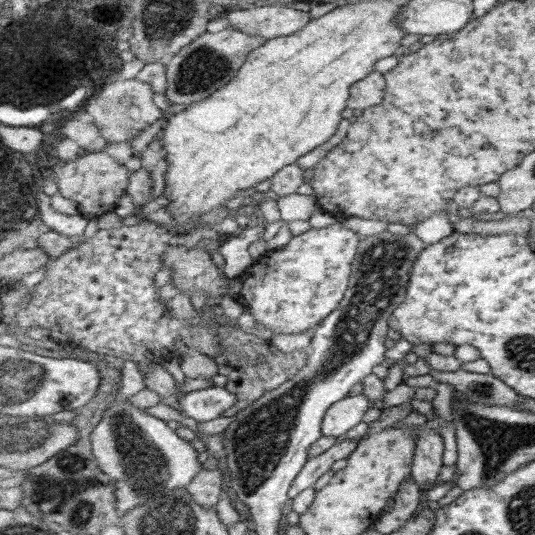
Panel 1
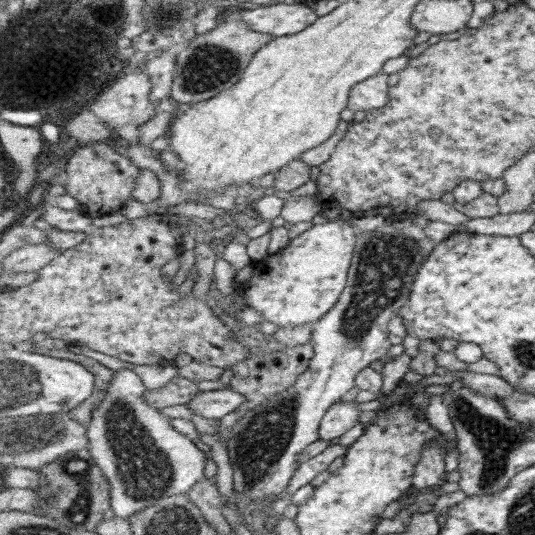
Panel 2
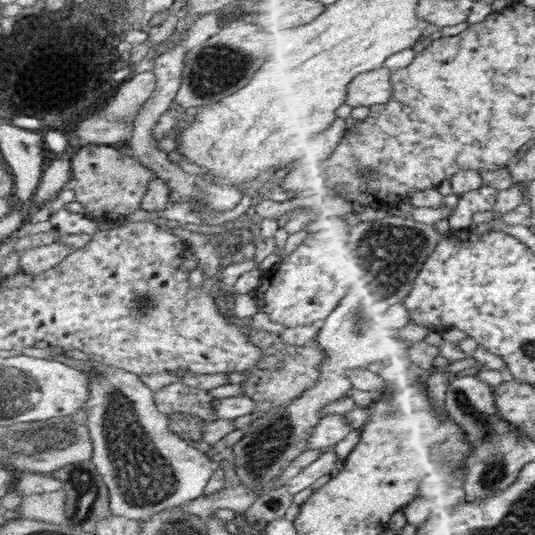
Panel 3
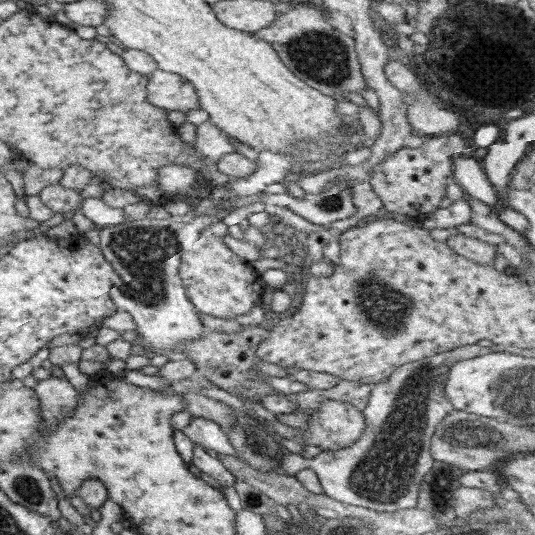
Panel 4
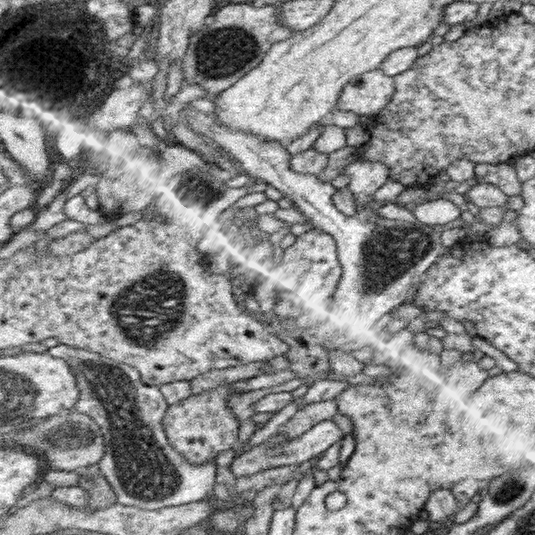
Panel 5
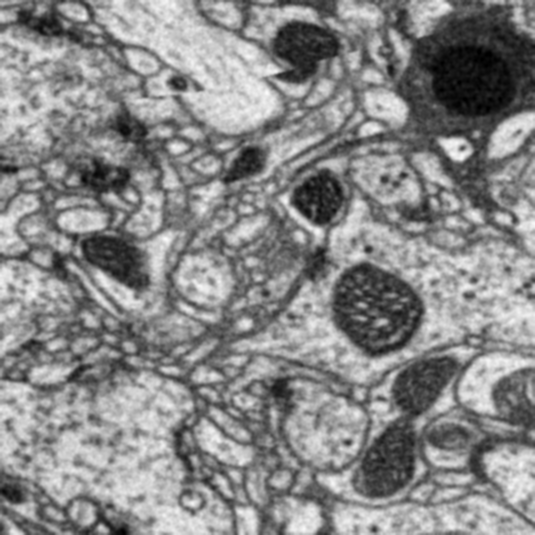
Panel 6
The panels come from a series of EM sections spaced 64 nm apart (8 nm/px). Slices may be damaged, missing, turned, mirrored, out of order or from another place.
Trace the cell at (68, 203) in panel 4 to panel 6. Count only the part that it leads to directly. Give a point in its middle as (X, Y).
(7, 242)

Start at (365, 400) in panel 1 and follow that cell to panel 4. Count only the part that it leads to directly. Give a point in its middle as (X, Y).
(202, 433)

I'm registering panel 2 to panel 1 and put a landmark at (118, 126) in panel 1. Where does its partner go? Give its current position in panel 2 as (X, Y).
(118, 126)

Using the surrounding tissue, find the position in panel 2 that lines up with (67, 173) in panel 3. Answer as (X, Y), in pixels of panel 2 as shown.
(66, 167)

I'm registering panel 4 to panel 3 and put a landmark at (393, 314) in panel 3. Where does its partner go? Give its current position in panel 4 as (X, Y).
(128, 322)

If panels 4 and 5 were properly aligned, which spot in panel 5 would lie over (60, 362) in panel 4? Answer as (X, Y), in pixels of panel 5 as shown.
(459, 356)

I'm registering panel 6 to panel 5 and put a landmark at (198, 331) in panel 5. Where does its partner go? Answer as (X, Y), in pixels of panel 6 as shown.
(331, 331)

